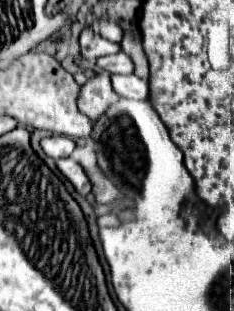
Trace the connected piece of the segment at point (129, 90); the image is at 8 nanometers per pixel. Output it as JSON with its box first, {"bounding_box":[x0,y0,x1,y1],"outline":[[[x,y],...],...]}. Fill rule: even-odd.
{"bounding_box":[113,75,149,99],"outline":[[[113,75],[113,89],[127,99],[147,99],[149,97],[149,83],[139,79],[137,75]]]}

